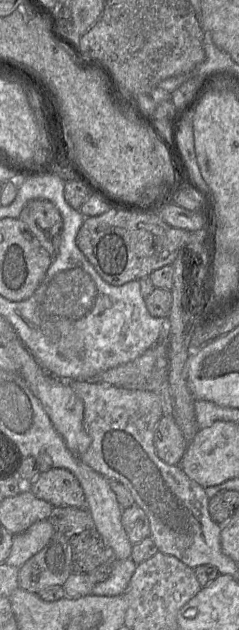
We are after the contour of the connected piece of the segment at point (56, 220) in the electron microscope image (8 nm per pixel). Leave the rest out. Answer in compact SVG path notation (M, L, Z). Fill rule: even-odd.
M30 200L18 218L26 224L41 246L53 258L59 252L63 219L58 208L49 200Z

